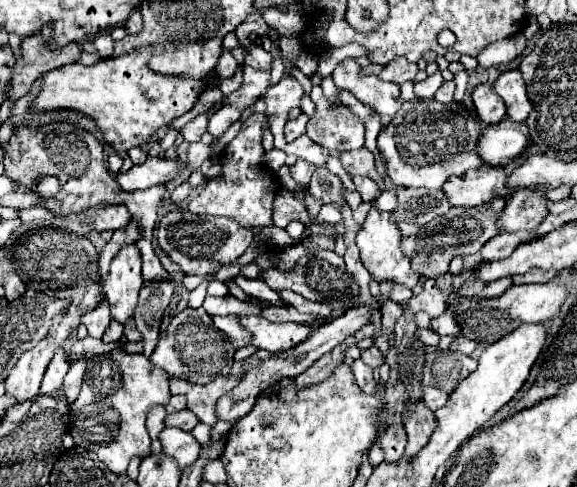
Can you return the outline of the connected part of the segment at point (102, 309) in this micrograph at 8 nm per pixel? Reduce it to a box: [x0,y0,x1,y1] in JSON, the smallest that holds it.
[82,300,110,338]

